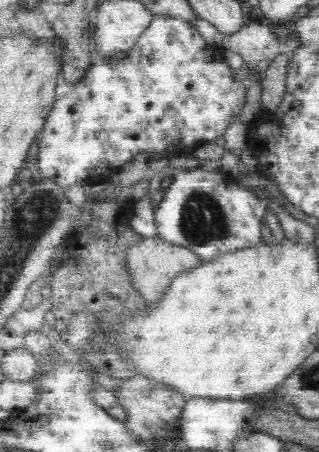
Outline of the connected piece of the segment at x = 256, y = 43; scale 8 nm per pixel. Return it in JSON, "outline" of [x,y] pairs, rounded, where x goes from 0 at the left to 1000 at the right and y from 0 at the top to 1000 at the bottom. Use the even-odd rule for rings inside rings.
{"outline":[[[793,46],[755,66],[705,77],[693,108],[705,119],[755,122],[799,168],[818,168],[859,128],[922,117],[931,95],[912,84],[887,84],[862,66],[840,66],[831,53]]]}

